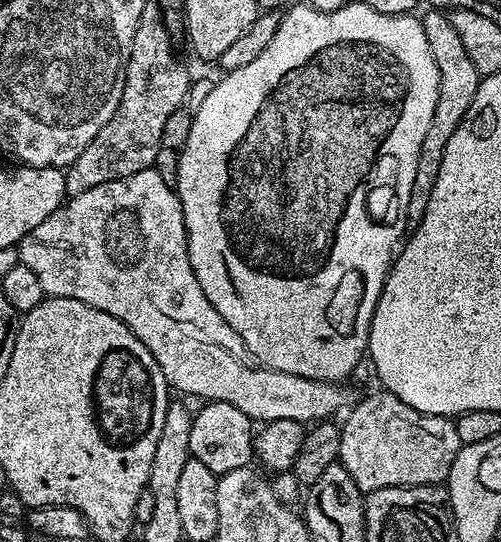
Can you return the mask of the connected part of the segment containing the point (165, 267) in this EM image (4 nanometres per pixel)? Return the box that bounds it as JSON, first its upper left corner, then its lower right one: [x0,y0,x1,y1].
[18,168,349,424]

